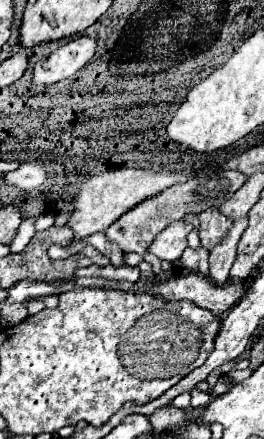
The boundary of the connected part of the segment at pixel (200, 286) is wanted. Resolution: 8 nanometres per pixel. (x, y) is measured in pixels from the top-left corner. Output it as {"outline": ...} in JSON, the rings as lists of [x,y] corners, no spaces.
{"outline":[[[186,274],[186,276],[178,276],[178,278],[168,278],[166,282],[140,282],[140,284],[132,284],[132,282],[112,282],[106,278],[76,278],[74,286],[92,286],[92,288],[114,288],[114,290],[130,290],[130,292],[150,292],[162,300],[190,300],[200,308],[206,308],[214,314],[222,314],[228,308],[232,308],[244,294],[246,288],[242,284],[224,284],[224,286],[216,286],[214,282],[210,282],[204,276],[198,274]]]}

